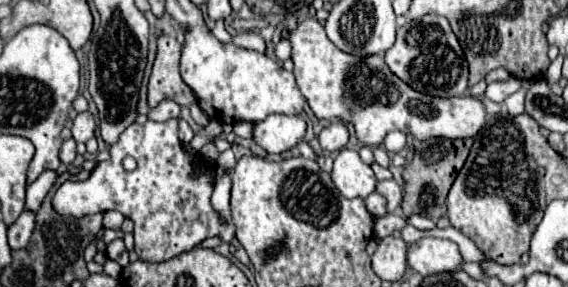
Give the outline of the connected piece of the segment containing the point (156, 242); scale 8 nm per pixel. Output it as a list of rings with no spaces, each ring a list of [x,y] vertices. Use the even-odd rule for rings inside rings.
[[[170,119],[164,123],[146,121],[142,125],[132,123],[122,135],[116,145],[110,147],[110,159],[104,165],[96,165],[92,175],[86,181],[66,181],[58,187],[54,195],[54,209],[60,215],[72,215],[72,217],[86,217],[94,213],[104,211],[120,211],[124,217],[130,217],[134,221],[134,251],[142,261],[148,263],[164,263],[172,257],[178,257],[186,251],[192,251],[198,247],[204,239],[220,237],[224,243],[230,243],[236,235],[236,227],[232,221],[224,221],[216,209],[210,203],[212,191],[214,191],[214,177],[208,173],[208,167],[196,169],[196,155],[188,153],[180,139],[178,139],[178,121]],[[132,155],[138,163],[134,171],[124,171],[122,161],[124,157]]]

